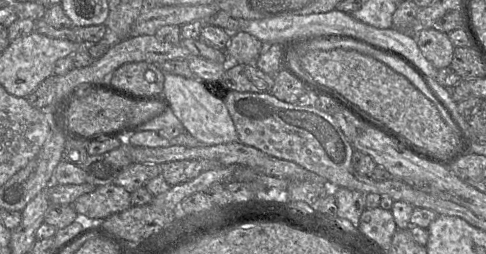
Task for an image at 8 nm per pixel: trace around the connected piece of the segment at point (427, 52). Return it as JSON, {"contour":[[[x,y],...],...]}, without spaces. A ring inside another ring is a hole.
{"contour":[[[428,28],[415,38],[423,55],[438,70],[450,67],[455,47],[447,33]]]}

